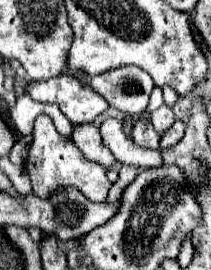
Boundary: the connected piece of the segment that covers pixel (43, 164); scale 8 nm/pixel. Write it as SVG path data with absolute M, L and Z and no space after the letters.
M39 115L35 119L35 129L33 129L33 143L29 145L29 157L27 157L27 165L25 165L31 183L33 183L33 194L46 199L50 192L57 187L77 187L83 195L87 195L89 201L93 203L103 203L107 199L111 181L105 175L105 167L101 167L99 163L91 163L83 157L83 153L75 147L75 143L63 135L57 133L53 121L49 119L49 115Z

